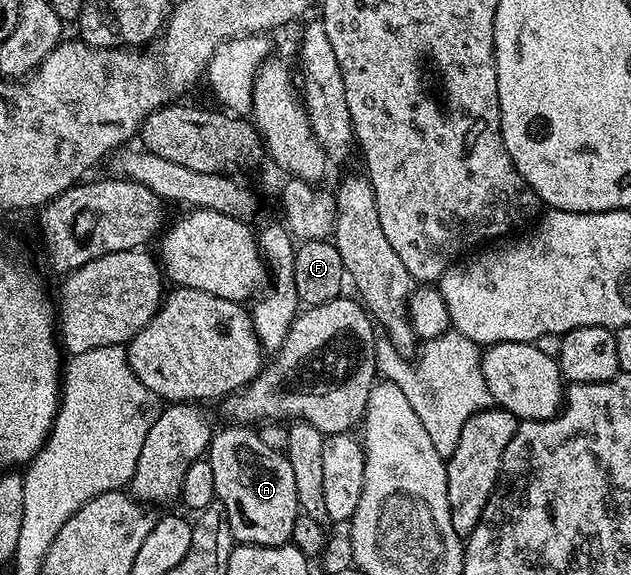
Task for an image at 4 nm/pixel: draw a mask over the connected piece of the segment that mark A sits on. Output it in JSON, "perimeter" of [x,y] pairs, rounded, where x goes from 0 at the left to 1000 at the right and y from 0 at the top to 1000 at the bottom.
{"perimeter":[[[361,737],[357,748],[344,746],[336,757],[336,770],[331,772],[326,784],[326,800],[333,814],[339,814],[339,849],[342,850],[342,871],[355,875],[355,908],[361,917],[361,927],[376,944],[403,946],[404,950],[447,950],[463,941],[466,925],[466,904],[479,892],[472,877],[472,847],[466,842],[466,821],[460,814],[460,800],[455,790],[426,779],[415,772],[410,753],[404,746],[395,744],[387,737]]]}

